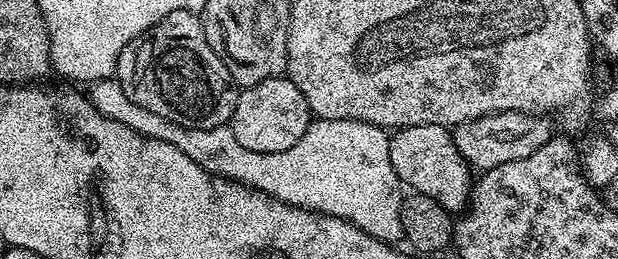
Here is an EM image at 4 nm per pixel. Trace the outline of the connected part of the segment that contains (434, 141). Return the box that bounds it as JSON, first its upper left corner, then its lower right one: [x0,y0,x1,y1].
[389,124,473,212]

